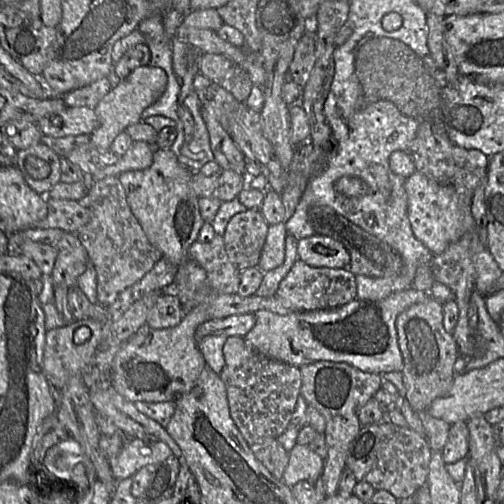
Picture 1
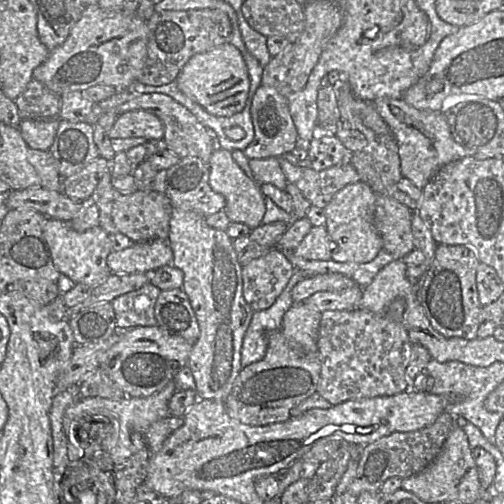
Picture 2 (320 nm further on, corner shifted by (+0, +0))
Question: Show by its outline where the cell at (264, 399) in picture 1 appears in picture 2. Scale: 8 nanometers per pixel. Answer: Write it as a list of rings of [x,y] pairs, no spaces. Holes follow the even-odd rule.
[[[279,330],[267,333],[264,358],[242,367],[230,395],[225,400],[229,416],[250,426],[264,426],[284,422],[291,409],[316,392],[320,381],[319,352],[308,353]]]

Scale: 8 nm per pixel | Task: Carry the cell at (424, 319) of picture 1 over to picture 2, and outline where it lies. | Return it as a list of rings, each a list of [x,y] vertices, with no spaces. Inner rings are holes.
[[[438,244],[424,275],[415,282],[416,300],[431,326],[444,337],[474,339],[483,306],[479,302],[476,274],[480,261],[475,252],[463,245]]]

